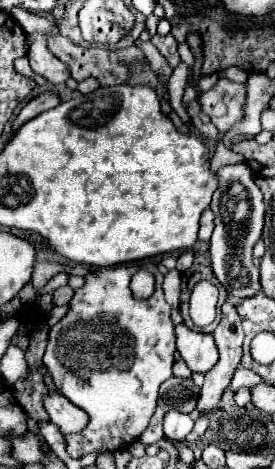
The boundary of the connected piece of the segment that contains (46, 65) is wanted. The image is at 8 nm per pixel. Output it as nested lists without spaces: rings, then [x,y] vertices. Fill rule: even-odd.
[[[29,34],[29,62],[33,72],[47,78],[51,84],[65,84],[69,68],[49,52],[43,34]]]

